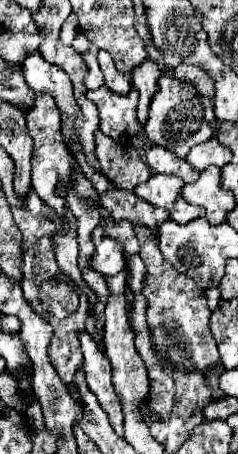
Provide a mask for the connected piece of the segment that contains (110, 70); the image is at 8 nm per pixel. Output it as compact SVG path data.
M99 51L97 61L99 61L101 71L103 71L103 75L105 75L105 85L107 85L111 91L115 91L115 93L121 93L121 95L129 93L129 79L117 71L111 55L109 55L107 51Z

